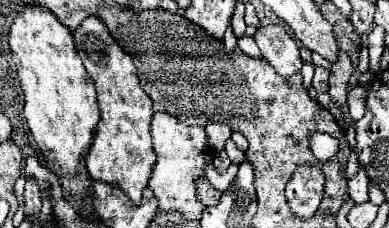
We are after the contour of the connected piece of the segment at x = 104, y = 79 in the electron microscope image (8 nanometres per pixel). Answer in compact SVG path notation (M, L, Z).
M89 16L83 24L73 32L77 52L87 68L87 74L93 78L97 88L97 100L101 108L101 120L97 124L97 132L93 144L87 152L85 164L93 180L115 182L123 188L123 192L135 202L141 202L141 192L147 186L151 166L155 162L155 154L151 148L151 98L139 84L137 68L133 58L113 40L109 30L105 28L99 16Z

